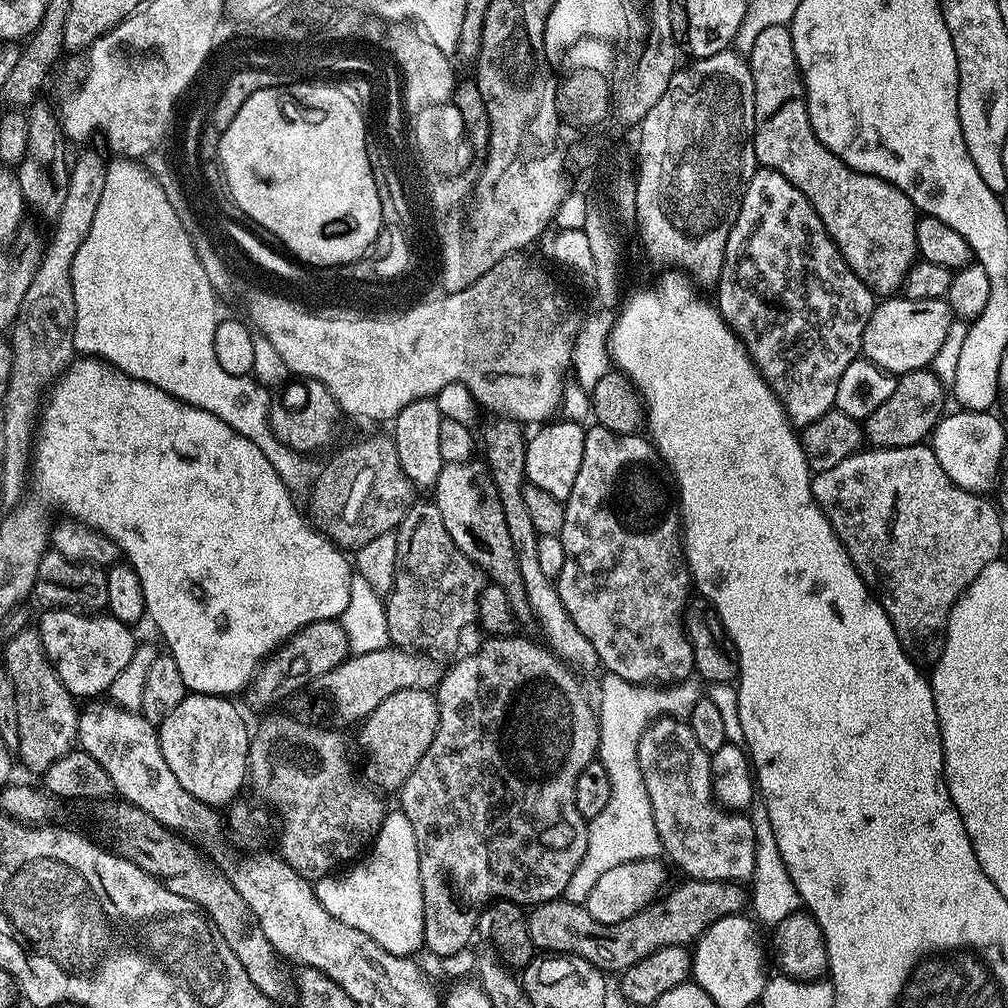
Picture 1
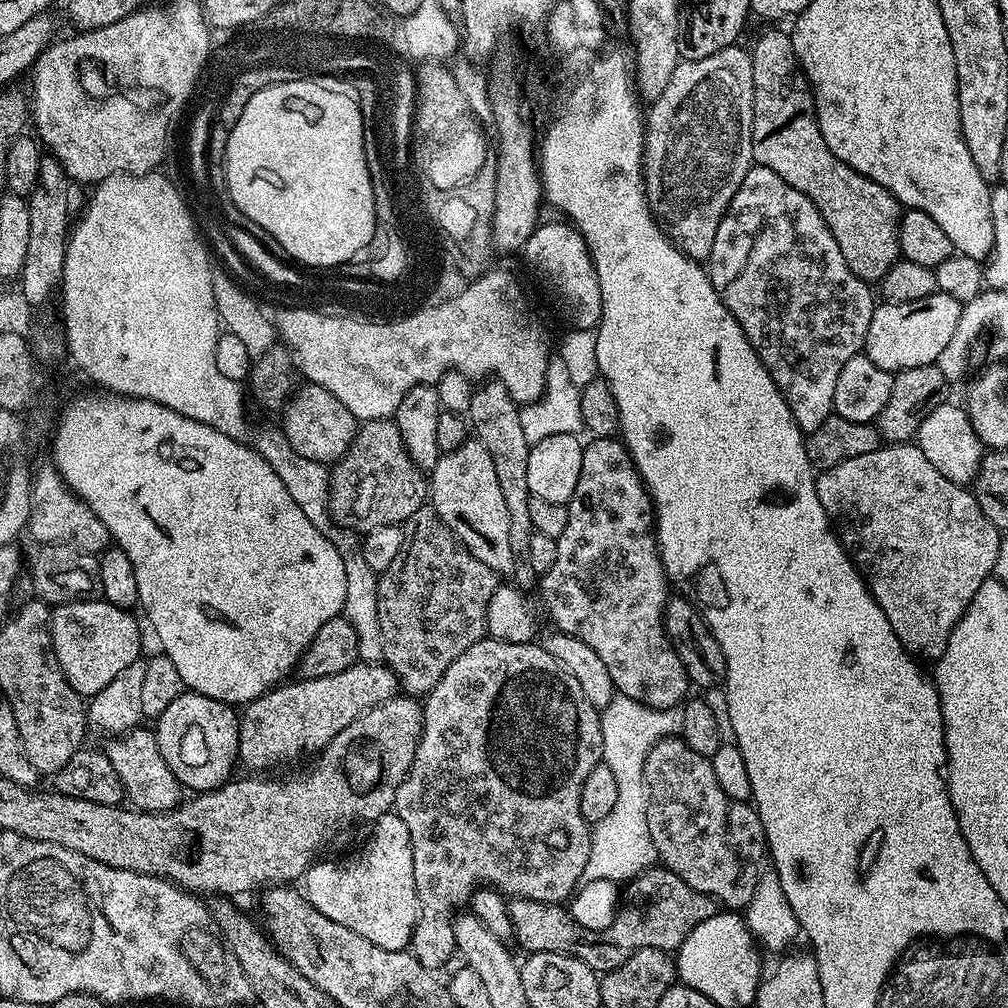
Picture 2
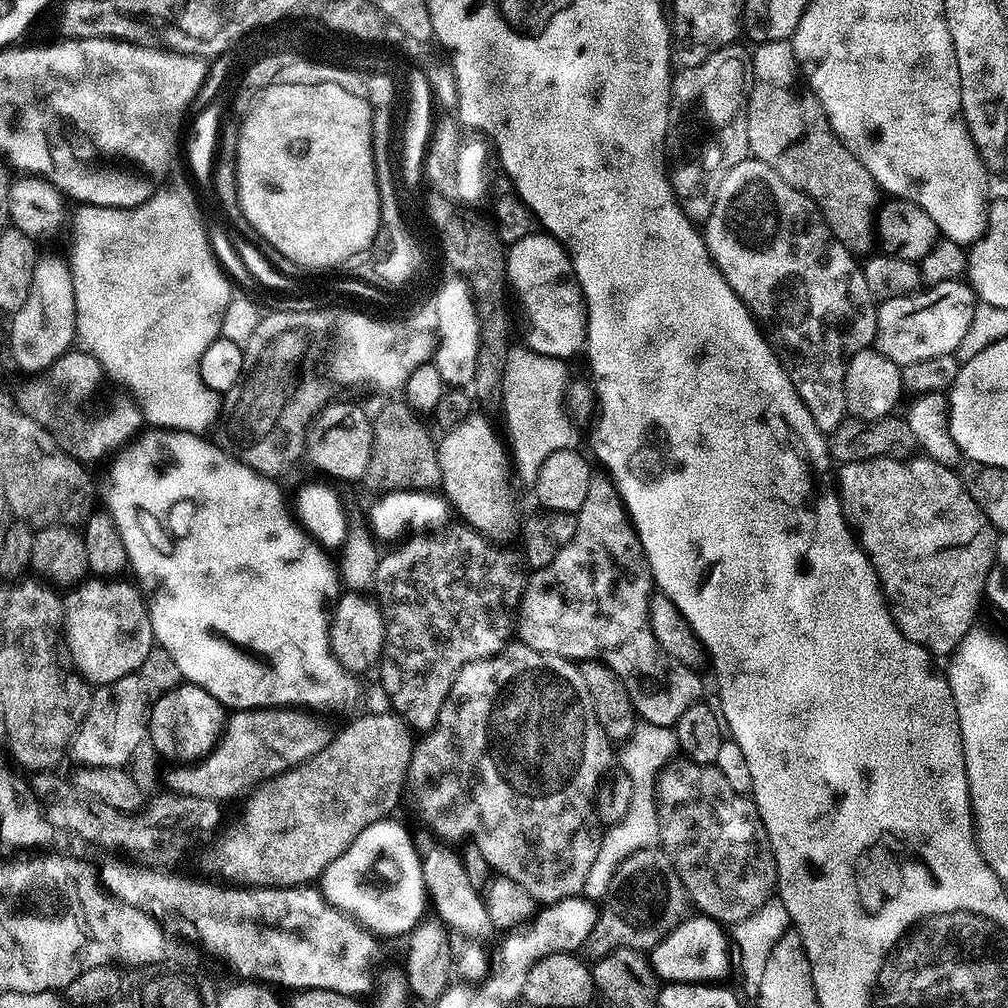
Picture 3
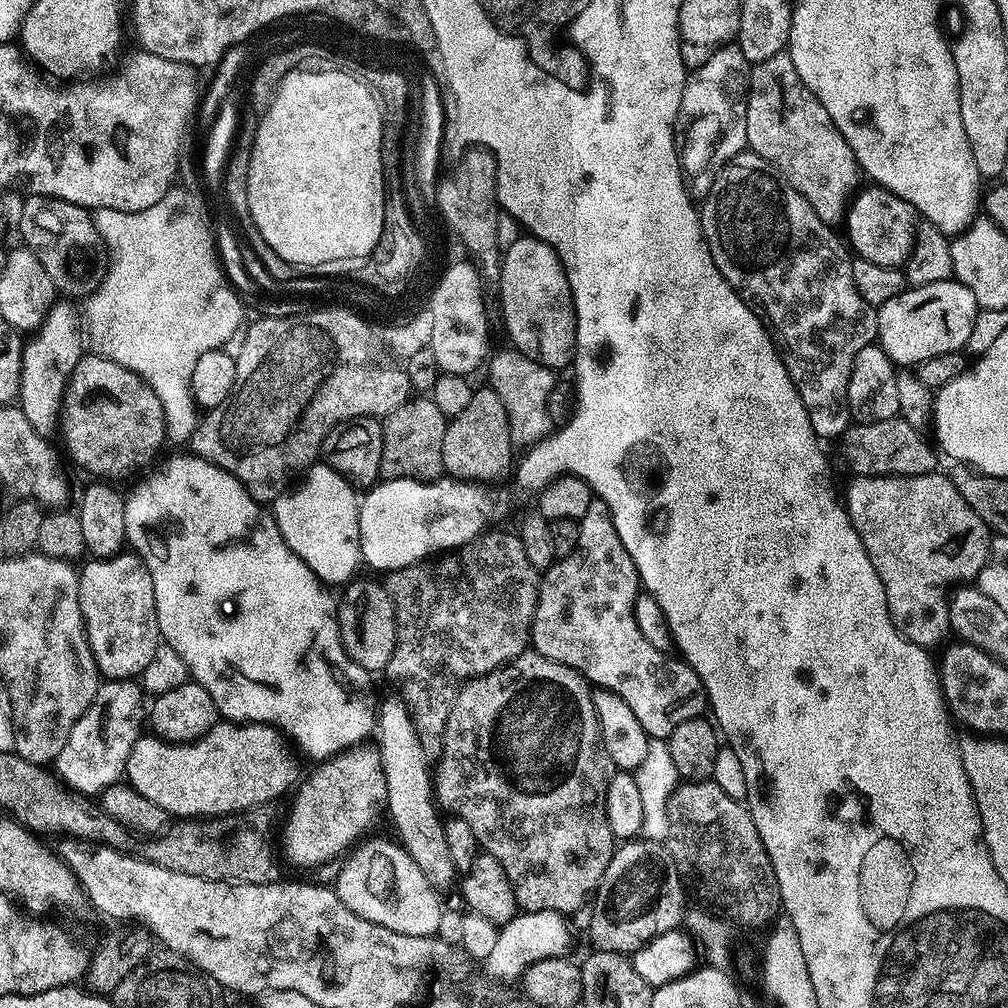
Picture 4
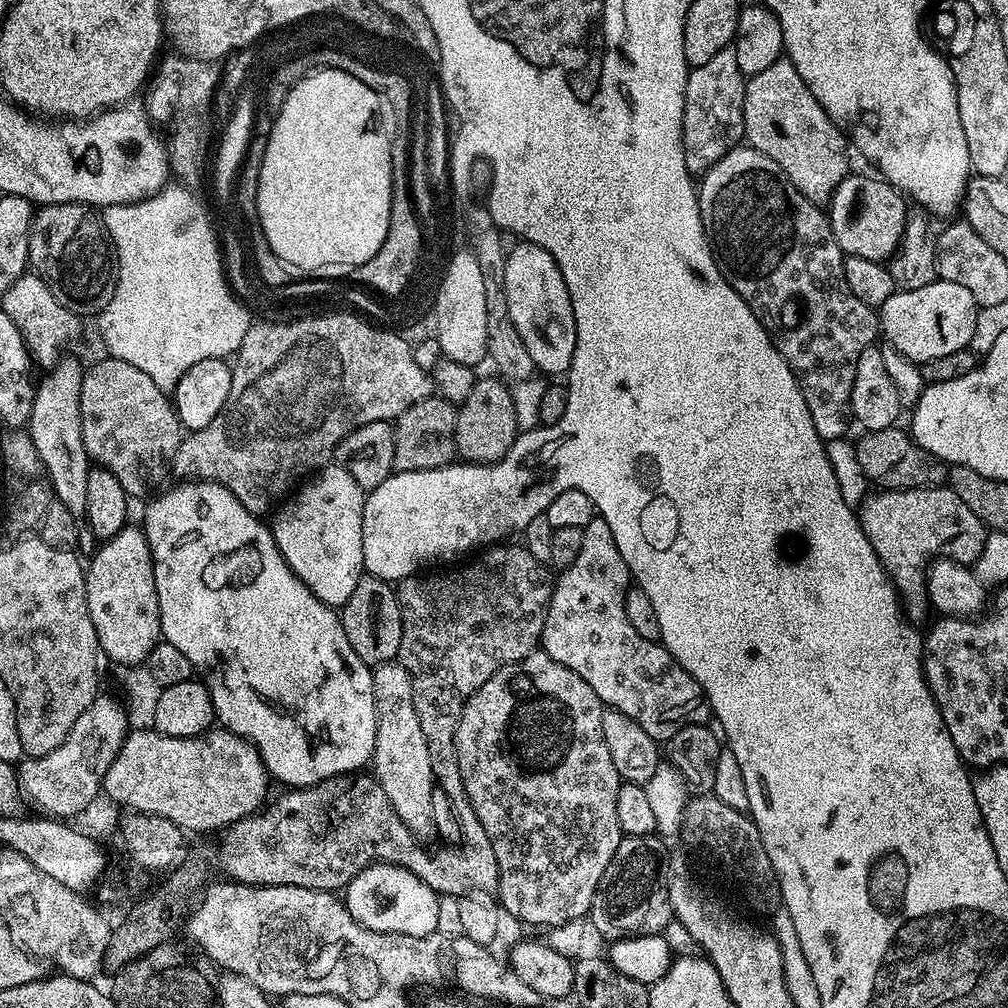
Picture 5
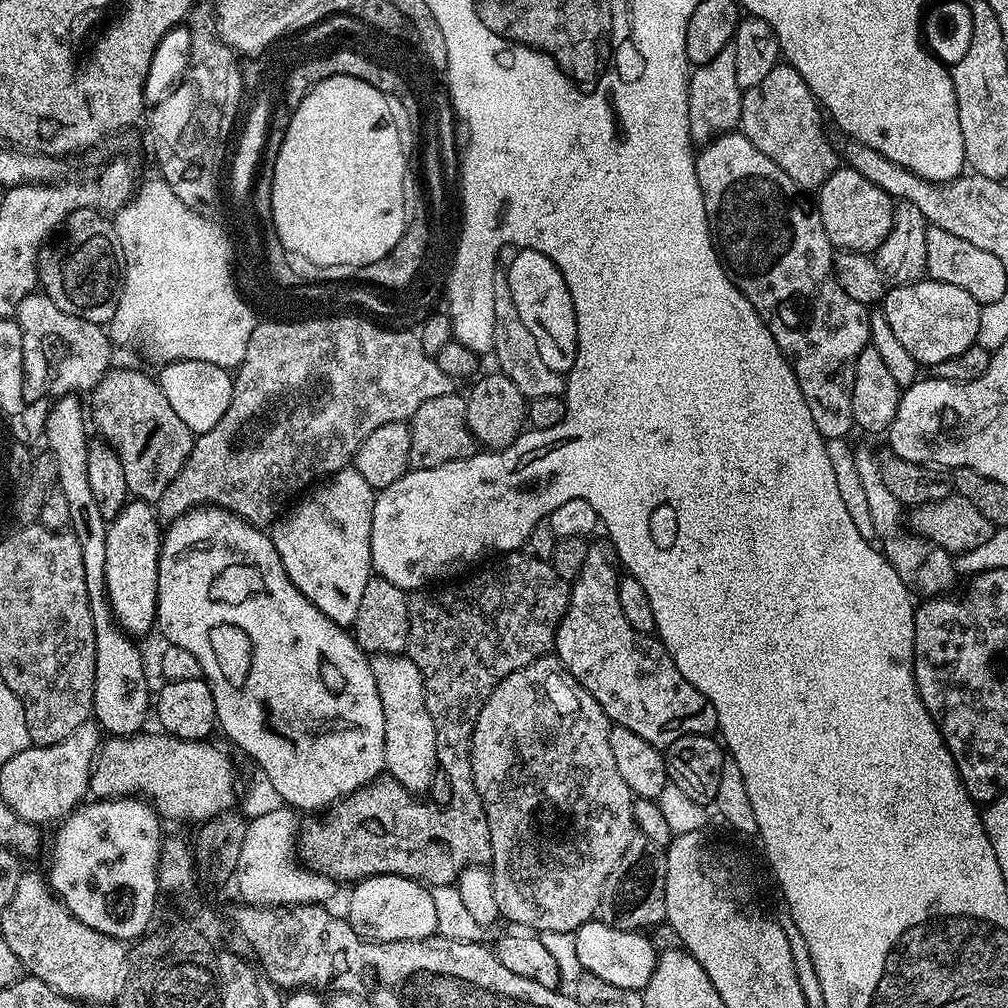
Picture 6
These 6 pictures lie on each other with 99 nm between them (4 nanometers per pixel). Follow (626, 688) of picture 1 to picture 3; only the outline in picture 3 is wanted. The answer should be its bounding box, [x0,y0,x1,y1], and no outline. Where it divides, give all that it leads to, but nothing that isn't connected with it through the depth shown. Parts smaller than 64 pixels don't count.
[583,722,677,898]

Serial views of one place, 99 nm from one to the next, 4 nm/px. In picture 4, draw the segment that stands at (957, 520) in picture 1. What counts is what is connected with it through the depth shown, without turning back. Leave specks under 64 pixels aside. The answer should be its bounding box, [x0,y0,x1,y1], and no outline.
[842,471,992,650]

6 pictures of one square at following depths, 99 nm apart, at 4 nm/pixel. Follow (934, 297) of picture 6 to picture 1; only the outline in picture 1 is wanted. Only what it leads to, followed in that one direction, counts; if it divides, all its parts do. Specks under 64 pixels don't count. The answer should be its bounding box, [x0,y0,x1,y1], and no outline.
[862,299,954,374]

